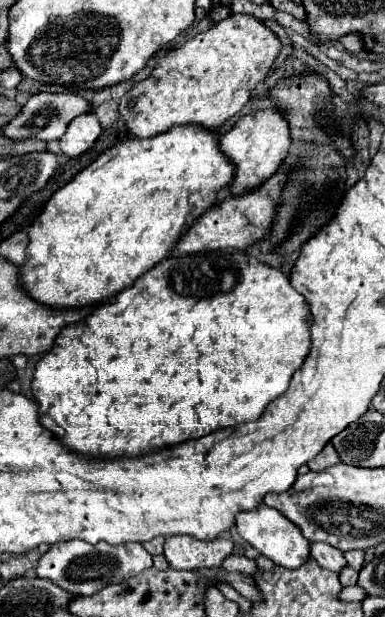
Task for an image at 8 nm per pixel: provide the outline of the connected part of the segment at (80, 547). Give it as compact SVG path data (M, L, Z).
M62 541L58 545L52 545L50 551L40 557L36 575L50 579L72 597L90 597L98 593L98 589L112 583L122 583L148 567L152 567L152 555L140 543L112 547L108 543L88 545L84 541Z

